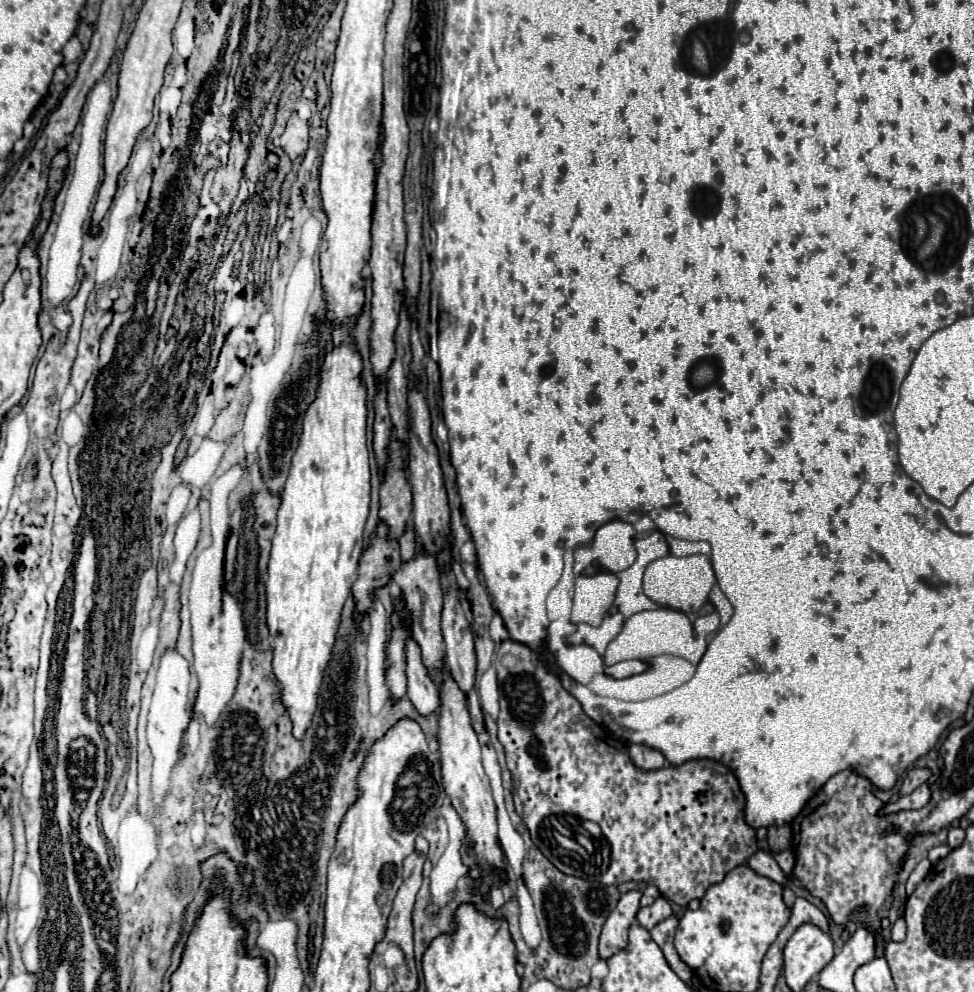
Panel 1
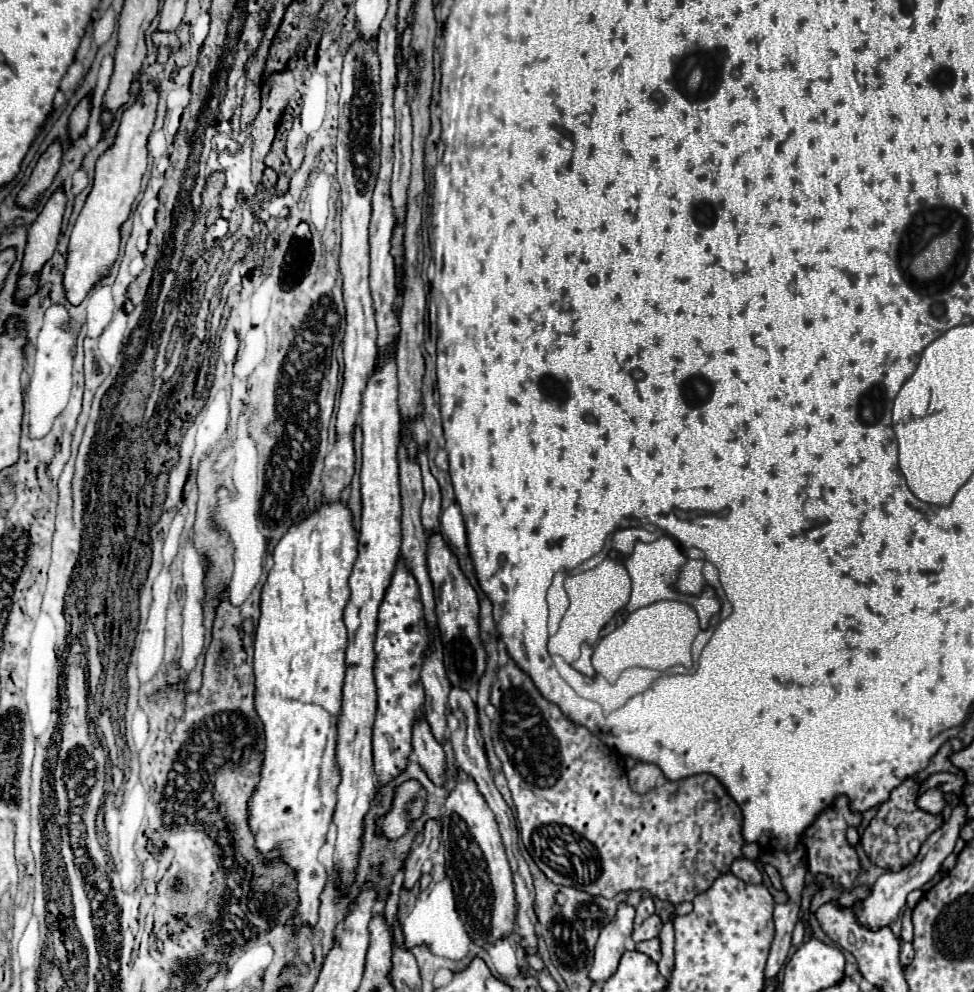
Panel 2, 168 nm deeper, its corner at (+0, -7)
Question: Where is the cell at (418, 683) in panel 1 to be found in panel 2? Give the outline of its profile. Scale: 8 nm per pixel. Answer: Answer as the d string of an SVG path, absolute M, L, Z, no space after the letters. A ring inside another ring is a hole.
M419 718L419 722L415 722L413 756L435 784L441 786L445 782L445 752L441 744L435 742L431 726L427 726L425 718Z

